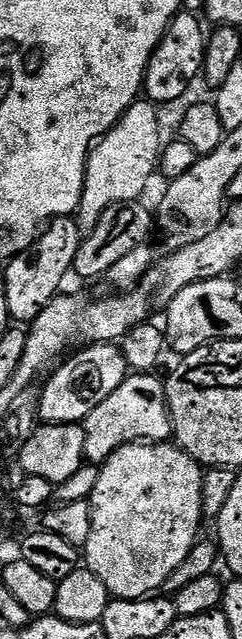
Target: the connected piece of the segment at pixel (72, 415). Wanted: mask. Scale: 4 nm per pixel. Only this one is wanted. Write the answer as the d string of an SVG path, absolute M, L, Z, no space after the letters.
M93 343L81 350L71 359L66 358L51 374L51 379L44 387L39 405L37 404L37 417L40 422L48 425L80 424L121 383L129 376L127 360L122 348L115 343Z

